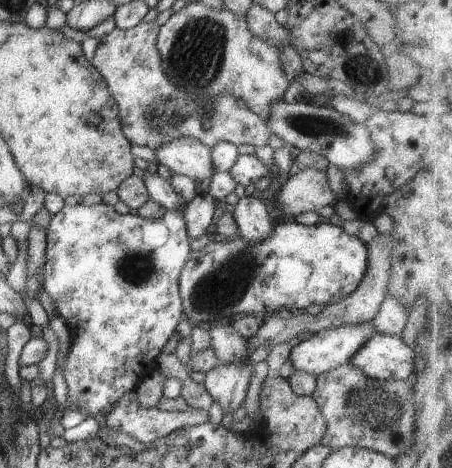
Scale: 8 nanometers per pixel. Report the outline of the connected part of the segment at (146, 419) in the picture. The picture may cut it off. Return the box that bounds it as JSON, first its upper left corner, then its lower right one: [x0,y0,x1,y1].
[105,390,208,443]

